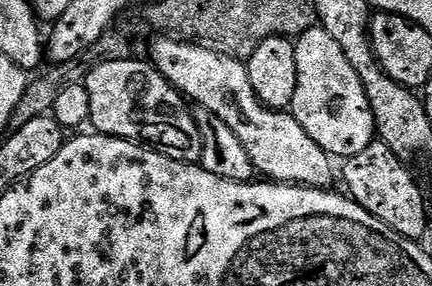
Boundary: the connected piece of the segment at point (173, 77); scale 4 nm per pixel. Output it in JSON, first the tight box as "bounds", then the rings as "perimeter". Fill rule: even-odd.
{"bounds":[150,37,336,189],"perimeter":[[[158,37],[150,47],[150,55],[158,72],[191,104],[208,109],[208,113],[216,113],[216,117],[220,117],[220,121],[224,121],[224,125],[236,133],[259,176],[299,187],[326,189],[331,186],[330,178],[336,175],[335,168],[334,171],[330,168],[331,156],[325,155],[320,145],[316,145],[316,141],[304,133],[300,121],[296,121],[289,110],[274,111],[258,100],[252,83],[248,81],[243,60],[217,55],[215,51],[194,43],[169,37]]]}

